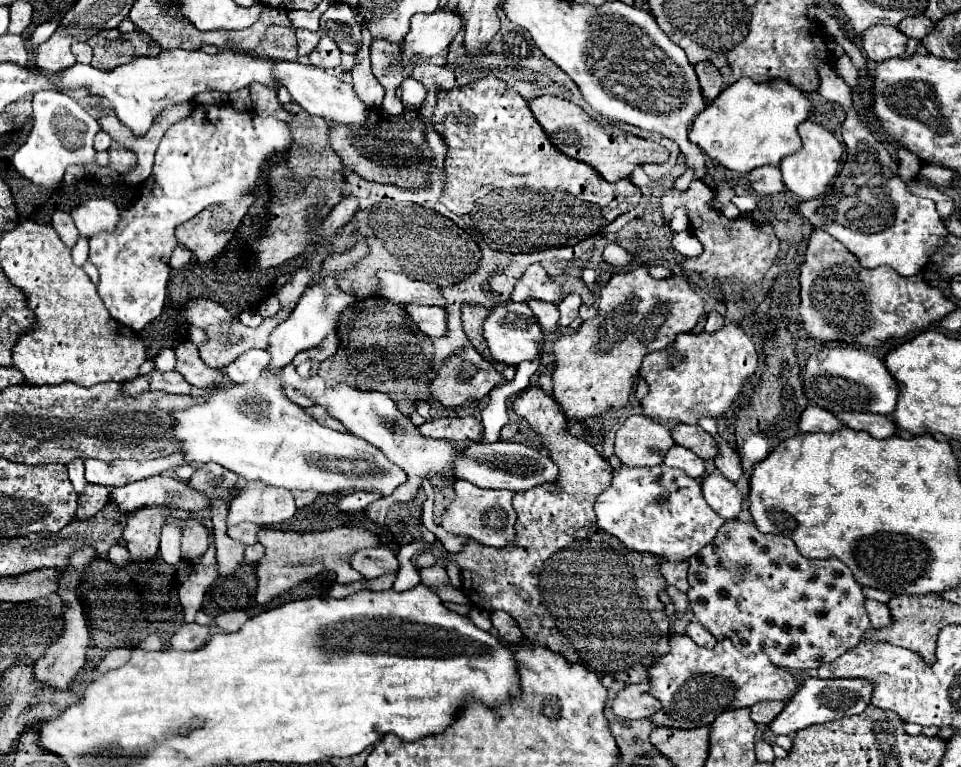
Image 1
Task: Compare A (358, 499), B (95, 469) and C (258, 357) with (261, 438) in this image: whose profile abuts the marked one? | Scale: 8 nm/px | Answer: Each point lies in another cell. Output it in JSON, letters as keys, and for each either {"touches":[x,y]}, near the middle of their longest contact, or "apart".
{"A":{"touches":[361,491]},"B":{"touches":[184,456]},"C":{"touches":[248,381]}}

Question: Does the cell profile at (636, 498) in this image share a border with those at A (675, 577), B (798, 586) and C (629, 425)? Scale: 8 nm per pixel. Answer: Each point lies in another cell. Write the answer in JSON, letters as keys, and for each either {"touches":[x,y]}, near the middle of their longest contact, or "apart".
{"A":{"touches":[674,560]},"B":{"touches":[708,542]},"C":{"touches":[641,466]}}

